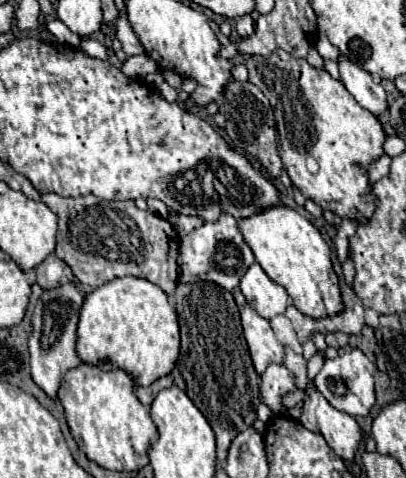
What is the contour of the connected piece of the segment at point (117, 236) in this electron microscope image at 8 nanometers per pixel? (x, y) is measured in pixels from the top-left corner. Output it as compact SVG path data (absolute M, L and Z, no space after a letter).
M41 193L39 199L47 203L47 207L59 217L59 233L57 233L57 249L55 255L63 259L75 273L75 277L91 285L93 289L115 279L115 277L139 277L147 279L155 285L159 285L167 295L173 295L177 287L177 263L175 257L179 253L179 235L171 227L169 221L135 207L133 201L105 201L95 195L85 197L61 197L57 193Z

